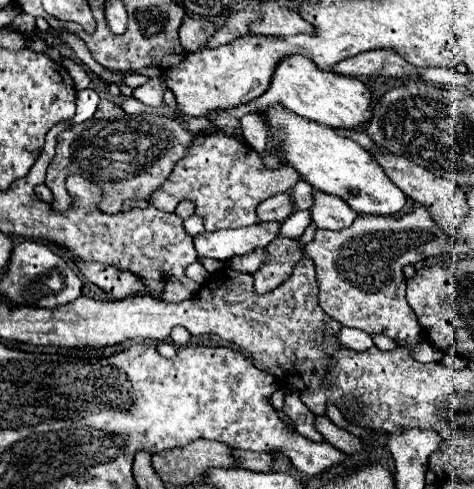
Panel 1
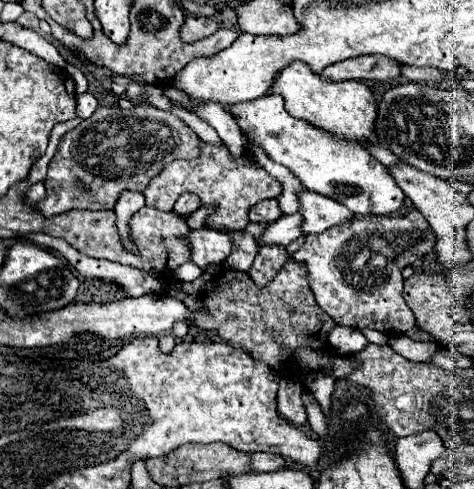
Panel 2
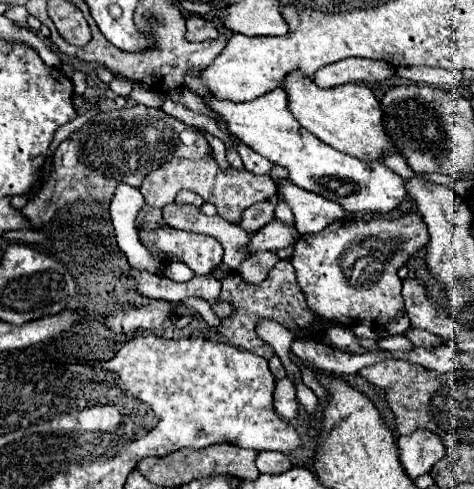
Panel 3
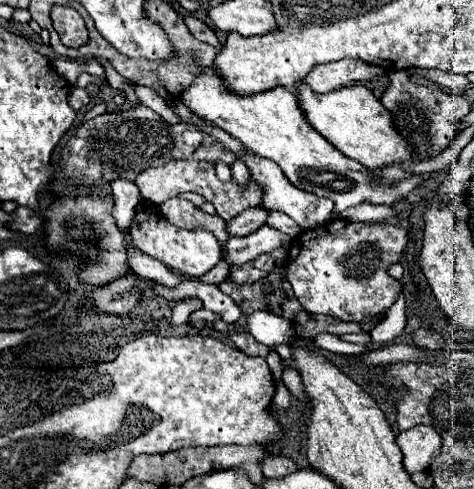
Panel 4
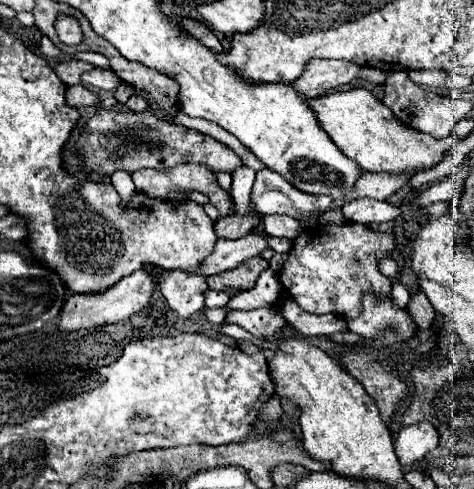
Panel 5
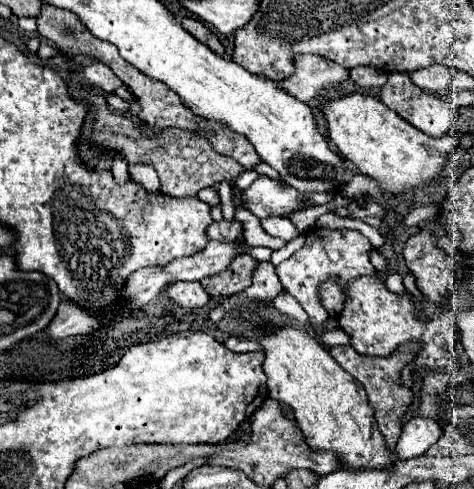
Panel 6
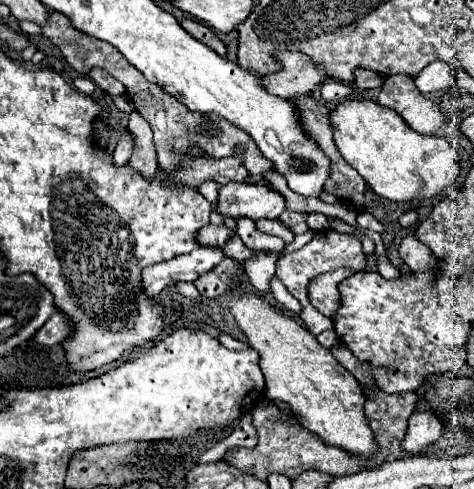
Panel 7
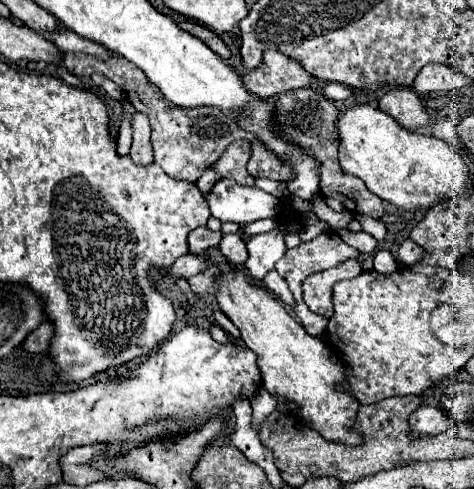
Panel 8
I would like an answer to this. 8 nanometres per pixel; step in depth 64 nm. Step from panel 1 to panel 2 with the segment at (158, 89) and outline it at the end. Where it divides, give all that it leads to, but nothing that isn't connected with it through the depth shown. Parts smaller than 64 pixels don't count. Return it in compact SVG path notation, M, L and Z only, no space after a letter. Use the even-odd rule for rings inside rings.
M144 84L144 88L146 88L146 94L148 94L148 98L144 100L146 104L152 104L152 106L156 106L160 110L172 110L172 102L164 96L164 88L162 86Z

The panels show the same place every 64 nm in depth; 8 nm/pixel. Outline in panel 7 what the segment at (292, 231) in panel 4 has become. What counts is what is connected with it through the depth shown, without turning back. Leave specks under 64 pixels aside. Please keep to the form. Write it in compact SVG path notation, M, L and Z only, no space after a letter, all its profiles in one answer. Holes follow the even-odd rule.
M258 220L256 222L256 230L258 232L266 232L266 234L276 234L280 236L286 244L290 244L294 240L294 234L280 222L280 220Z

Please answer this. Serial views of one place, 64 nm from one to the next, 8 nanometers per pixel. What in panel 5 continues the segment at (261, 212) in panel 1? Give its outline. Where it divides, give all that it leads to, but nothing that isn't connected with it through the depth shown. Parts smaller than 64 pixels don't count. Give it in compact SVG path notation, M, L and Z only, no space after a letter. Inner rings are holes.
M230 214L230 216L224 216L224 218L216 220L214 232L216 232L218 238L238 240L238 238L246 236L258 222L260 222L260 216L256 216L256 214L248 214L248 216Z

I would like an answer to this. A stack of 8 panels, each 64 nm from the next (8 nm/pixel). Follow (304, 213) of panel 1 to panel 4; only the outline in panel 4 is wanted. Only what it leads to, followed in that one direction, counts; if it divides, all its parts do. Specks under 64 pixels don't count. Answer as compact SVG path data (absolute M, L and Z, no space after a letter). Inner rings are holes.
M262 226L260 230L248 234L244 238L230 238L222 246L222 260L228 266L240 266L282 244L290 244L290 236L278 232L270 226Z

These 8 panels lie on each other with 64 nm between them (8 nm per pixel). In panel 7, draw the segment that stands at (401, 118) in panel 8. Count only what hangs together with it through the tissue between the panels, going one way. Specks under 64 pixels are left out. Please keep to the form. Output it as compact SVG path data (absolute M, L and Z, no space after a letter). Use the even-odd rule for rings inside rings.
M408 76L386 78L378 104L392 108L412 130L420 134L436 134L436 130L446 122L440 108L424 98Z

